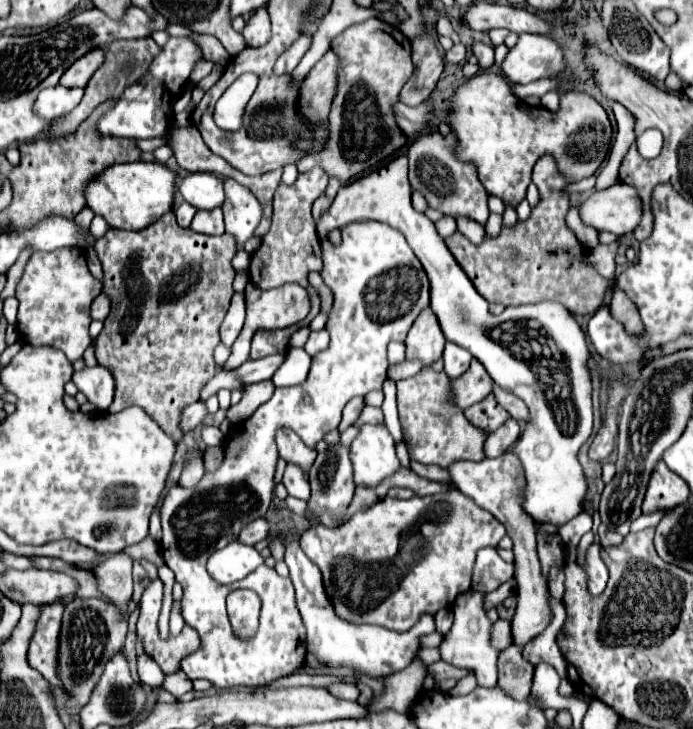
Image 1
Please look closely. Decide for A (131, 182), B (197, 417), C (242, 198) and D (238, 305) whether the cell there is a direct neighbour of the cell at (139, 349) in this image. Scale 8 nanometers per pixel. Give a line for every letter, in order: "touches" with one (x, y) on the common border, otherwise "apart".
A: touches (144, 227)
B: touches (182, 413)
C: touches (232, 238)
D: touches (224, 318)

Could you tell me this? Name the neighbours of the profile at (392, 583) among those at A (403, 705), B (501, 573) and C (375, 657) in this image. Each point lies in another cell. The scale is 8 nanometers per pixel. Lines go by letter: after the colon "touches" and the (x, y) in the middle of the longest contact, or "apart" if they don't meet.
A: apart
B: touches (475, 560)
C: touches (335, 608)

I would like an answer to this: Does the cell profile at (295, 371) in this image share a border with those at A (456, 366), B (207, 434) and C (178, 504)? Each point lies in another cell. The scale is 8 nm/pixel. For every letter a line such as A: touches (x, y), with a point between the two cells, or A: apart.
A: apart
B: apart
C: touches (302, 383)

